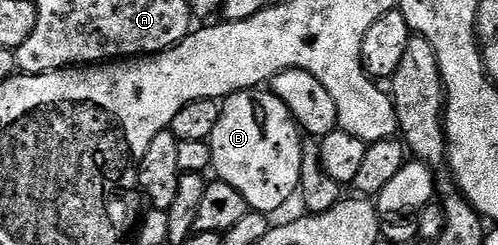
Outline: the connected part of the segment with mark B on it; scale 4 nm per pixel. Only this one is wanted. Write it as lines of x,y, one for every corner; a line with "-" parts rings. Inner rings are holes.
266,88
236,92
221,103
221,108
220,120
216,120
216,128
212,128
212,136
208,140
212,148
213,173
218,173
215,174
217,181
232,184
232,188
236,188
240,196
244,196
251,211
273,215
273,210
280,209
290,197
298,194
304,141
300,127
287,106

